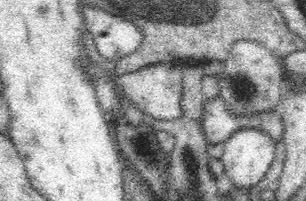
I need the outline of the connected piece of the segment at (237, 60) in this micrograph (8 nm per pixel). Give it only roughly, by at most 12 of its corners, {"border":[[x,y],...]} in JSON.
{"border":[[236,41],[220,79],[234,115],[274,109],[284,65],[258,41]]}

